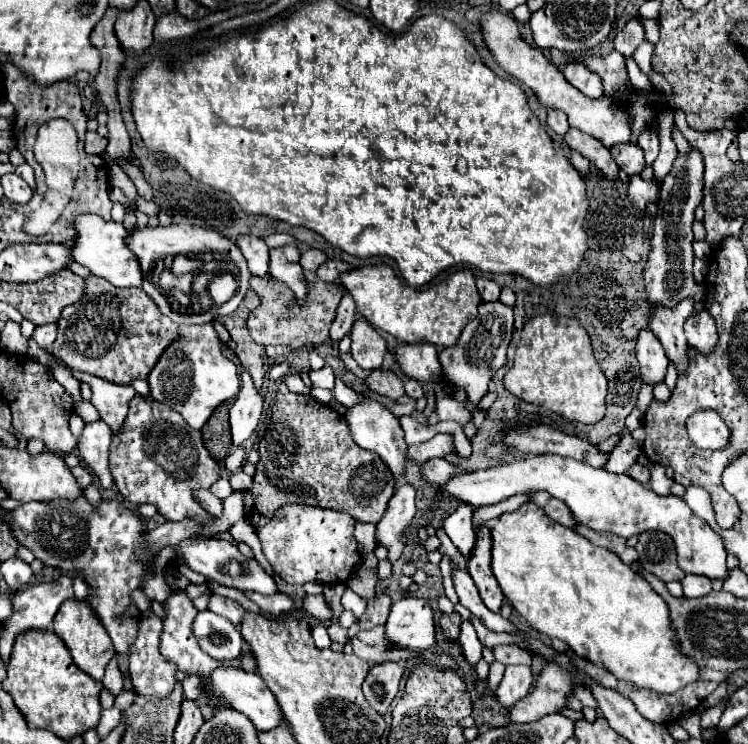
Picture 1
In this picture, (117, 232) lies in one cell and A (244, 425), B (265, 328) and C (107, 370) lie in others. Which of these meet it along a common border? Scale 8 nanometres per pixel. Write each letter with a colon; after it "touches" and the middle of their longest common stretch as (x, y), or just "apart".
A: apart
B: apart
C: touches (113, 284)

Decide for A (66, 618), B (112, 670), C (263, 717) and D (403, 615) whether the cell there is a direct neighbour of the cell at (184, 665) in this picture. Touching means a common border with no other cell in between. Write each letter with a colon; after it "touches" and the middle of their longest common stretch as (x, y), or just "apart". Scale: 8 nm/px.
A: apart
B: apart
C: touches (212, 670)
D: apart

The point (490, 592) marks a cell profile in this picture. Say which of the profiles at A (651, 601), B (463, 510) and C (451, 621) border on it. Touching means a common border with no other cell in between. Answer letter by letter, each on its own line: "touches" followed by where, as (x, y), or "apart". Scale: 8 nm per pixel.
A: touches (491, 565)
B: touches (473, 545)
C: apart

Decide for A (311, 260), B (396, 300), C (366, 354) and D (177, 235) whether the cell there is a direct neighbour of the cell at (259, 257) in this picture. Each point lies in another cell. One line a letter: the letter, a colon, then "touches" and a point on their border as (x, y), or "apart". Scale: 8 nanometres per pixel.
A: apart
B: apart
C: apart
D: touches (244, 257)

